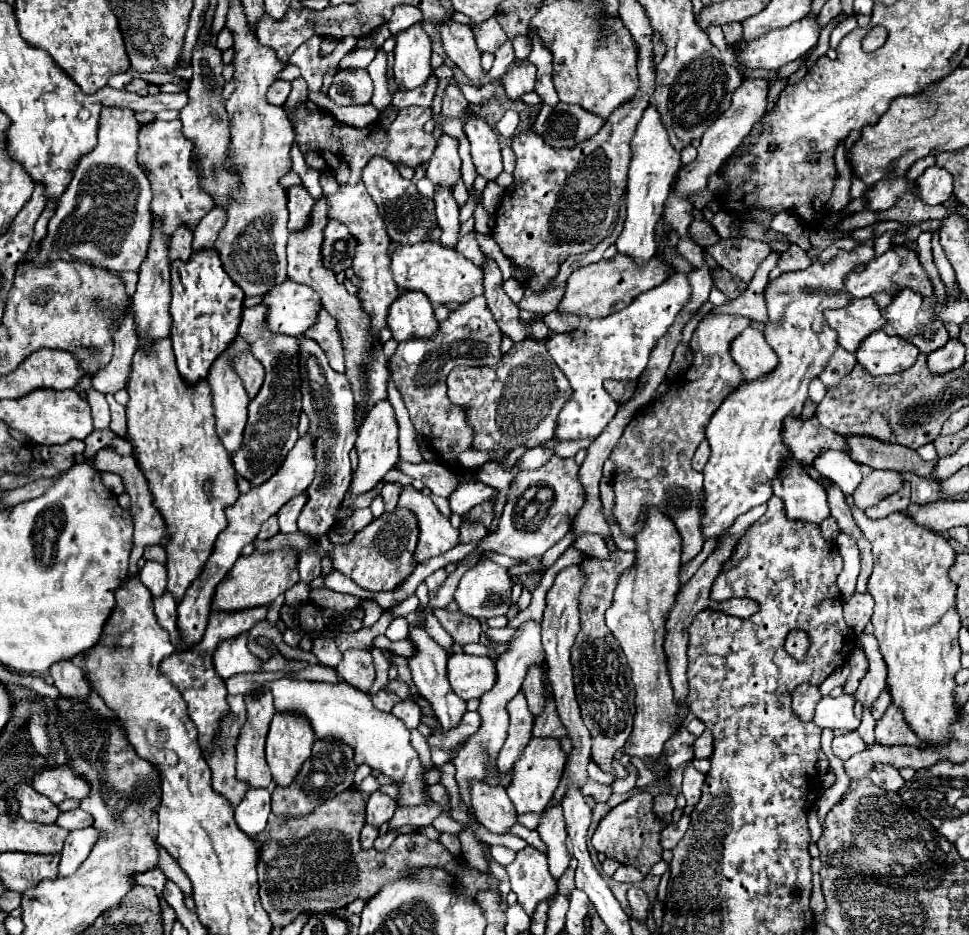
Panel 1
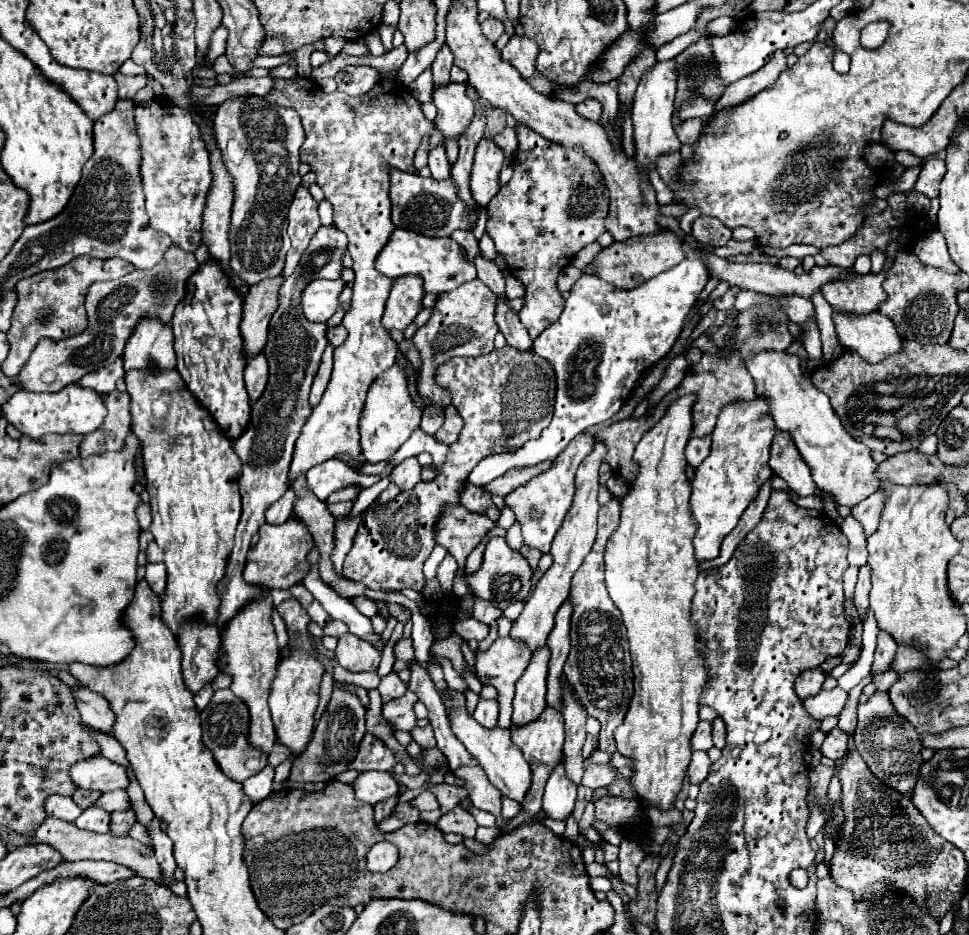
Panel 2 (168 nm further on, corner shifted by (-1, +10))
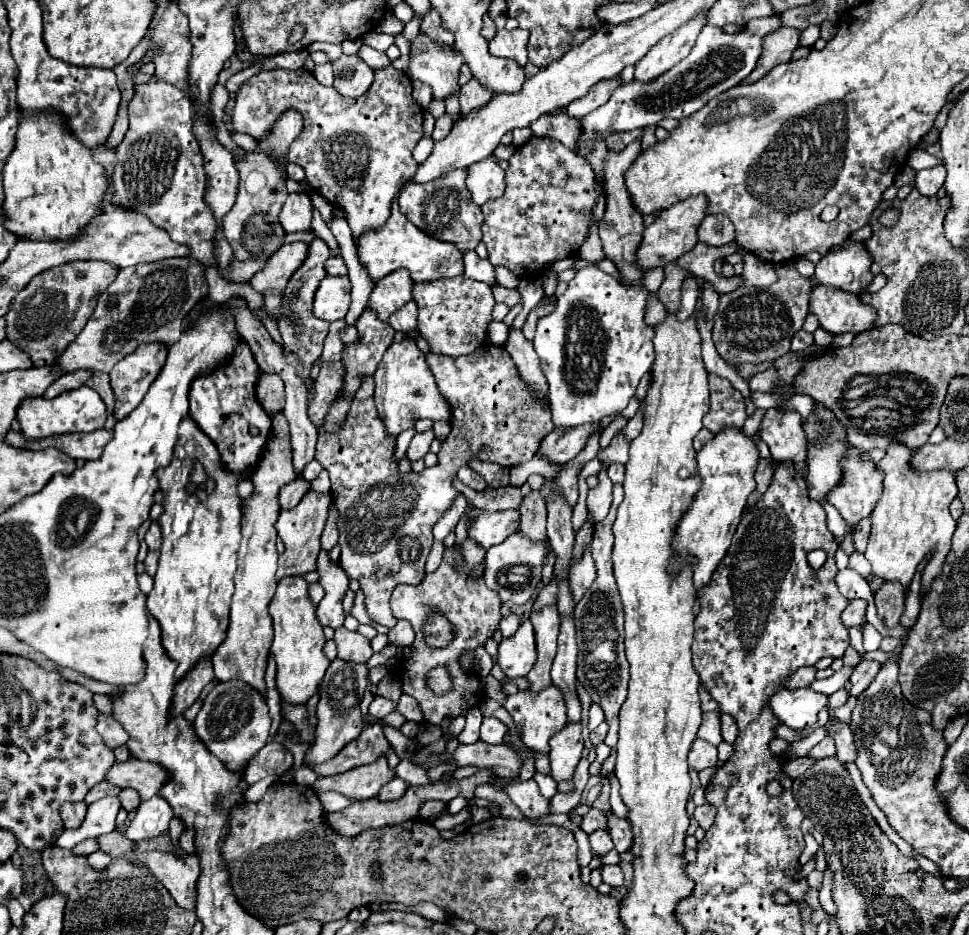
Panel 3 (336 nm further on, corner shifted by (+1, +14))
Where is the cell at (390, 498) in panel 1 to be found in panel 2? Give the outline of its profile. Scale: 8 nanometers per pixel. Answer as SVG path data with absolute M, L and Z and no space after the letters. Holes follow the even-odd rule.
M410 456L392 470L390 482L396 482L400 490L410 490L420 482L420 470L422 470L422 466L418 464L418 458Z

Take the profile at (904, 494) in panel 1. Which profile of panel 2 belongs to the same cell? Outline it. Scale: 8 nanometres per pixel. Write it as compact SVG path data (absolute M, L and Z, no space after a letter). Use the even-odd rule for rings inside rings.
M878 490L878 492L872 494L872 496L868 496L868 498L862 500L856 508L852 508L852 514L854 514L854 518L862 524L866 536L870 536L872 532L876 532L882 508L884 508L884 492L882 492L882 490Z

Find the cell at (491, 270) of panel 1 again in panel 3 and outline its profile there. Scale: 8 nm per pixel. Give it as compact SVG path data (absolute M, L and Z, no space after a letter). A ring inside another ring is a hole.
M512 328L508 332L508 340L504 344L506 352L512 356L516 368L522 372L522 376L526 376L526 380L530 380L530 384L534 384L534 388L542 388L542 396L546 396L548 400L548 392L546 392L546 378L542 376L540 370L540 360L538 354L532 348L532 342L528 342L522 334L520 328Z

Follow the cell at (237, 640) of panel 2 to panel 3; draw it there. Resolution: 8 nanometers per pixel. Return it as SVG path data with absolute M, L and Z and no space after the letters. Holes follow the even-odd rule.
M276 416L272 420L272 442L268 448L268 454L260 462L256 474L252 476L254 494L242 502L242 542L238 550L238 570L234 576L234 596L230 606L230 624L224 642L216 648L212 654L214 674L220 682L238 678L252 688L256 688L262 696L266 696L266 660L268 652L274 640L272 630L272 616L268 612L268 604L276 592L276 564L278 564L278 552L276 552L276 518L280 512L278 504L278 488L282 484L292 482L294 468L292 468L292 448L290 448L290 432L284 416Z

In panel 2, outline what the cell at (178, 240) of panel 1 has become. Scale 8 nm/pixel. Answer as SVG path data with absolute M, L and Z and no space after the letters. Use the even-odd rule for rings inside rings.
M176 244L164 254L160 264L152 270L134 270L120 280L114 282L96 282L90 286L86 296L86 306L94 306L90 310L90 320L96 320L96 326L88 326L82 334L54 342L54 340L40 340L36 350L32 352L28 364L16 376L24 390L32 392L58 392L68 384L74 384L84 374L102 368L104 364L112 364L112 360L122 358L126 340L134 332L136 324L142 318L158 320L170 326L174 310L178 302L186 294L188 278L198 270L198 262L194 254L180 250Z

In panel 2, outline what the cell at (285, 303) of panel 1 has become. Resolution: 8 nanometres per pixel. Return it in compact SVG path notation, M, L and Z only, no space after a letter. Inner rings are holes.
M314 280L302 294L302 310L312 322L328 322L340 304L344 280Z

